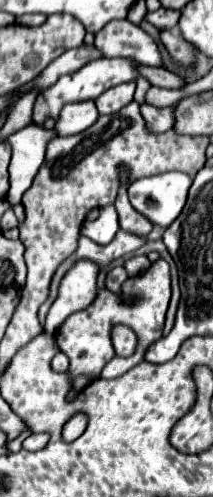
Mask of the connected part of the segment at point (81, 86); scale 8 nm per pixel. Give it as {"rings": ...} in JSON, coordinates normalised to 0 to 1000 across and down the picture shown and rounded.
{"rings":[[[554,115],[554,119],[441,119],[423,127],[404,127],[385,139],[366,139],[357,147],[300,151],[282,155],[244,175],[207,179],[160,207],[160,247],[197,252],[216,235],[272,235],[282,219],[310,207],[366,207],[366,203],[423,203],[451,199],[460,191],[479,191],[498,179],[563,171],[563,167],[601,167],[601,163],[638,163],[657,155],[657,131],[629,119],[592,119],[592,115]]]}

